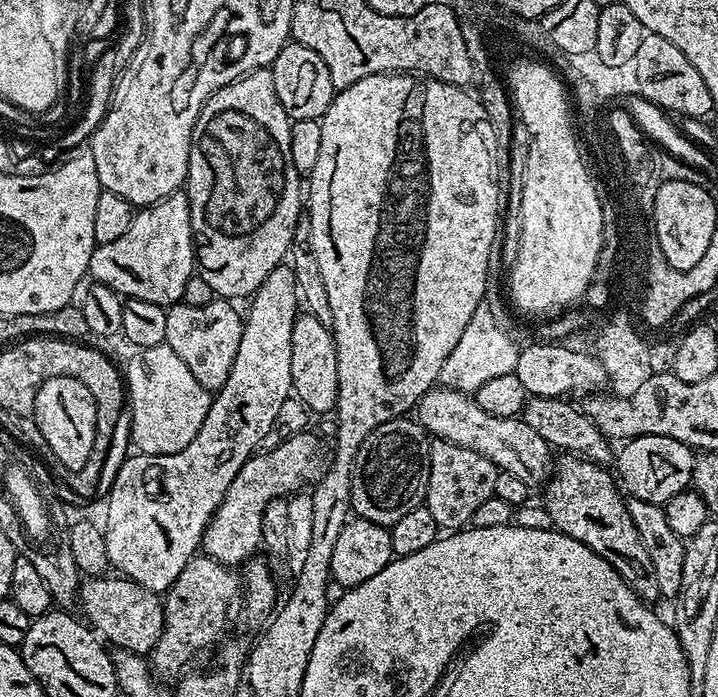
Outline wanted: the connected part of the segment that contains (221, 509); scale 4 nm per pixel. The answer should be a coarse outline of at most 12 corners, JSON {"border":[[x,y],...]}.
{"border":[[312,432],[250,457],[204,531],[237,566],[262,544],[262,510],[322,471]]}

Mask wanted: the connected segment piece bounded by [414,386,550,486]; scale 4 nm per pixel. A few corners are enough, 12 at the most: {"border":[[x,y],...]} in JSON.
{"border":[[433,386],[414,416],[429,437],[466,446],[530,486],[550,449],[521,418],[486,414]]}

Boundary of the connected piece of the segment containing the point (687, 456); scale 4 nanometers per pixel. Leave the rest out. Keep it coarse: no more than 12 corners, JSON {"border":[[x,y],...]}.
{"border":[[633,436],[615,453],[629,497],[664,506],[691,485],[694,452]]}

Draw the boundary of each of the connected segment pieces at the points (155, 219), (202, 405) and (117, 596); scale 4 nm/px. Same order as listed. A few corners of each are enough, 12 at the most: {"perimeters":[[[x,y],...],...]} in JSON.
{"perimeters":[[[181,190],[97,244],[95,283],[122,298],[183,301],[195,258]],[[172,352],[126,368],[132,440],[174,454],[198,434],[209,389]],[[116,574],[81,579],[78,608],[109,645],[151,653],[161,597]]]}

